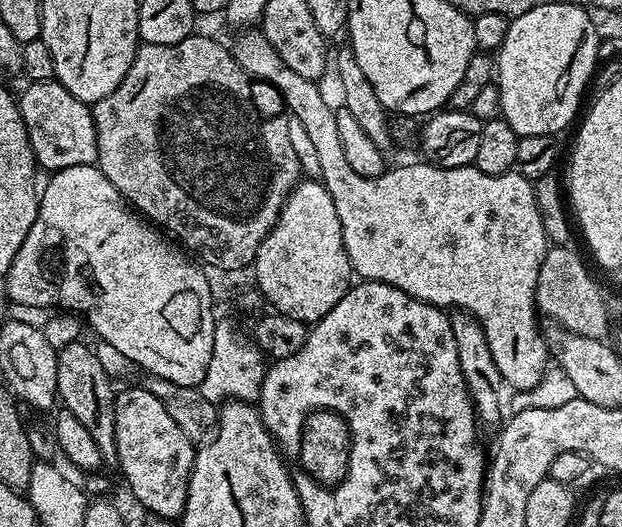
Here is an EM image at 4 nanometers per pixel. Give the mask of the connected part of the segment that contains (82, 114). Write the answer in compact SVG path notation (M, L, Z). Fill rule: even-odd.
M56 78L51 80L35 80L24 85L26 88L22 90L21 96L19 92L19 103L21 105L21 117L23 118L23 126L27 126L27 138L31 142L31 150L33 156L37 160L38 169L45 168L49 174L57 173L69 166L87 166L88 164L97 163L97 135L95 134L95 122L93 121L93 109L88 104L84 104L79 98L75 98L75 94L71 94L71 90L64 88Z

